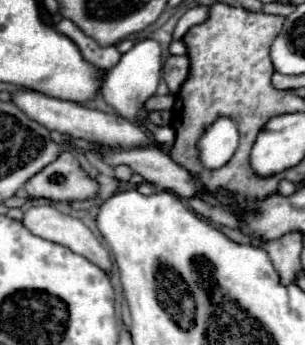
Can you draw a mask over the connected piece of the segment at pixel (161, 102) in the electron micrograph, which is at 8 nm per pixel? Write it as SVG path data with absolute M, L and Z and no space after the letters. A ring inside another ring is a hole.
M153 95L153 97L149 97L149 101L145 101L145 111L151 113L151 111L165 111L165 109L171 109L171 107L173 107L173 101L175 101L173 95L165 95L165 97Z

